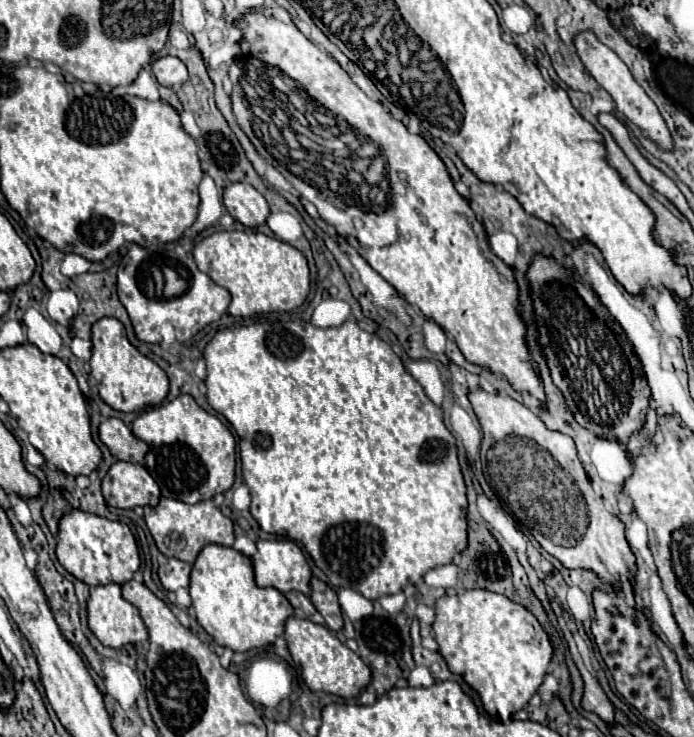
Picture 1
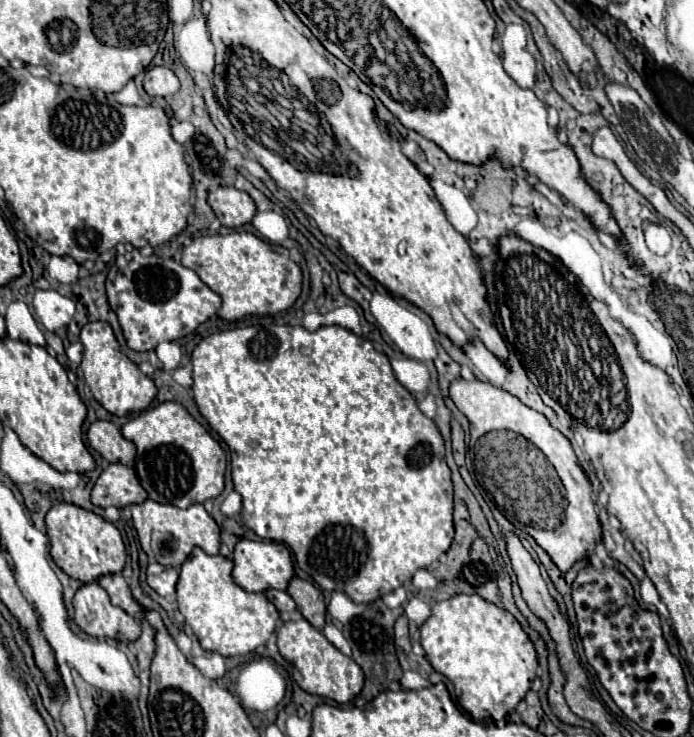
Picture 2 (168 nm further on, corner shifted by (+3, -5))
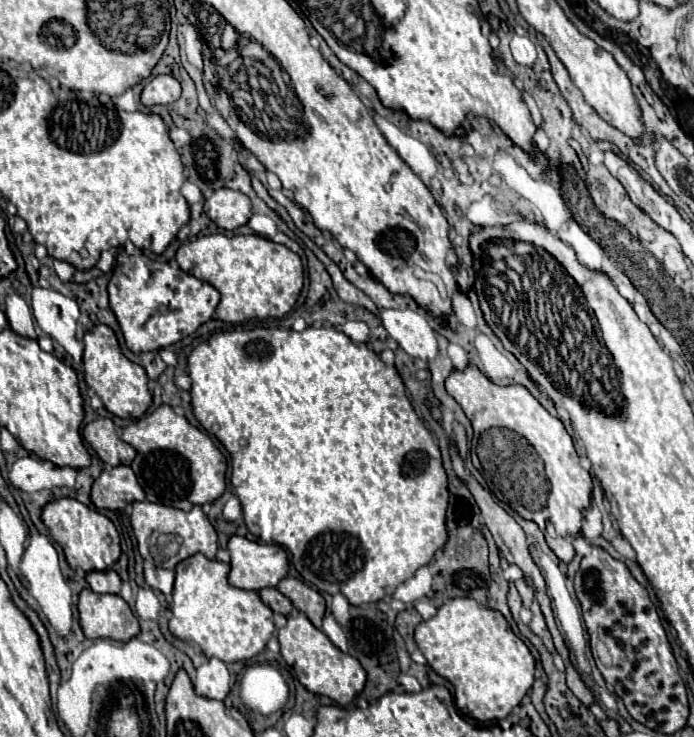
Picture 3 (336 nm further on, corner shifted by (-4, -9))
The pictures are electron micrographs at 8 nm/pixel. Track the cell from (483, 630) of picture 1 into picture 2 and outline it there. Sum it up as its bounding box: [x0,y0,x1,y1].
[421,595,537,721]

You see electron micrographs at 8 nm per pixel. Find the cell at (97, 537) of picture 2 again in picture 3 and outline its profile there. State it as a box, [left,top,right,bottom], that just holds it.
[42,497,122,573]

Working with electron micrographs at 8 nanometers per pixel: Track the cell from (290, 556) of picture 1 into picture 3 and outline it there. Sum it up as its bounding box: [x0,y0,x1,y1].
[230,535,288,591]

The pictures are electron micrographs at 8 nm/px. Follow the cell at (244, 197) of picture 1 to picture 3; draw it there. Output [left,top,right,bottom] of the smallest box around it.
[204,189,252,229]

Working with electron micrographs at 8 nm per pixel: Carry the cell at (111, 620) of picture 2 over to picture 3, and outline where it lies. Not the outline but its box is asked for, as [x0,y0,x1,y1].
[78,589,140,641]

